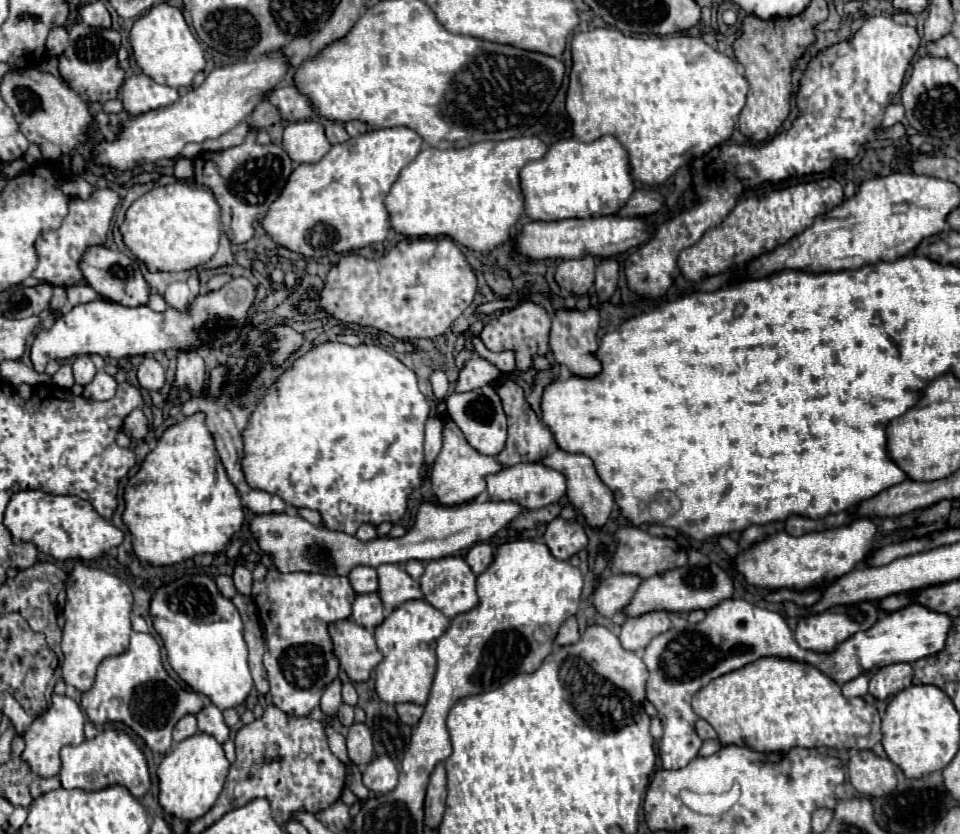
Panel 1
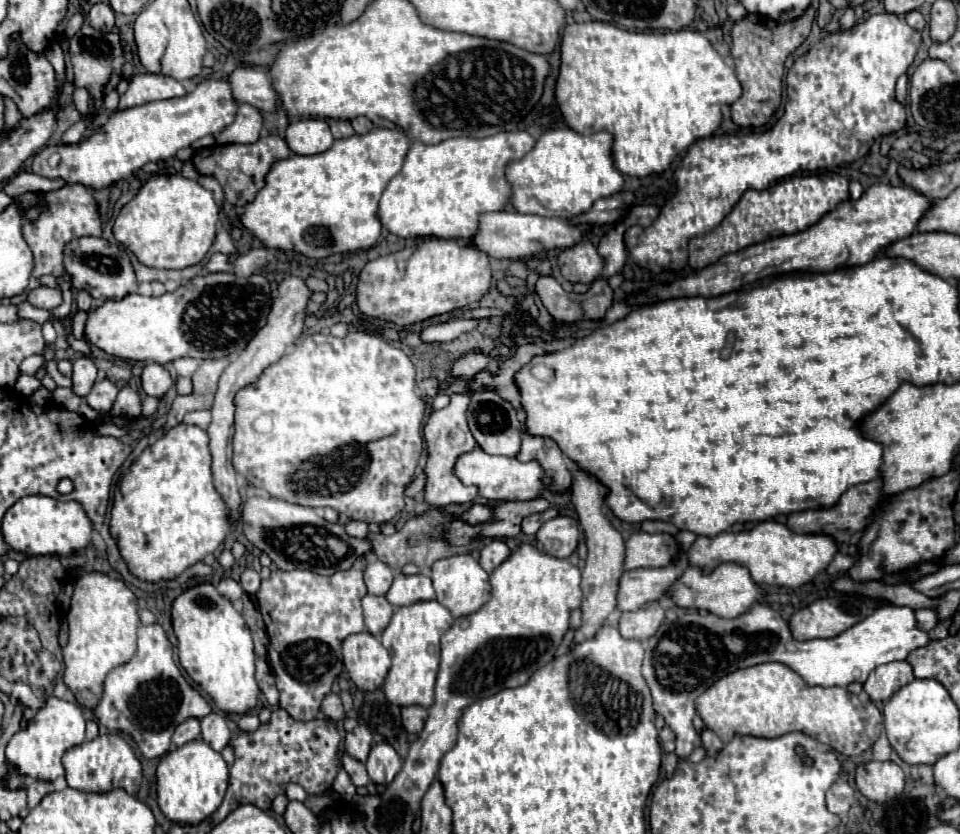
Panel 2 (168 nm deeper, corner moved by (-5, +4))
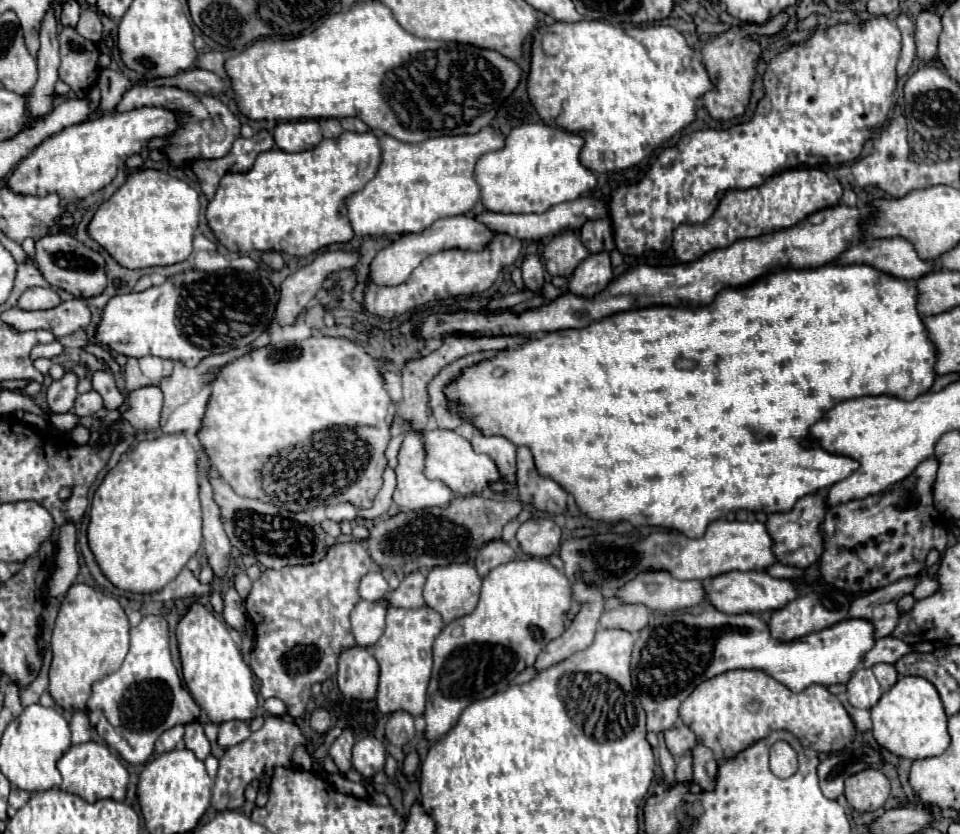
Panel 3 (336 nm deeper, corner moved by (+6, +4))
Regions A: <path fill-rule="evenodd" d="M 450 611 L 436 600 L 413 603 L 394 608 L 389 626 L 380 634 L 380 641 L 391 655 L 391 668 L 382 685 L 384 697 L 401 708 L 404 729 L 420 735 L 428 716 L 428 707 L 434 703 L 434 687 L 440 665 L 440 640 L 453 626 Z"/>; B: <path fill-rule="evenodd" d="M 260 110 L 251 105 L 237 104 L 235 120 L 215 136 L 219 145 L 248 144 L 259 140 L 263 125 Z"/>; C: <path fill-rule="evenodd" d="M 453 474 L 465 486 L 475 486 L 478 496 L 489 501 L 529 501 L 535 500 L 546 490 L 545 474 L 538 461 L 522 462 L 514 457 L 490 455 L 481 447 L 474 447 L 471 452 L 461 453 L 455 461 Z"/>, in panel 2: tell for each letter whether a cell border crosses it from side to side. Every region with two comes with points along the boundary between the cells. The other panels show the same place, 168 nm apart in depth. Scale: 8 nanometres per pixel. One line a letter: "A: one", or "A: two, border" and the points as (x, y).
A: two, border (401, 709), (411, 704), (419, 704), (427, 709)
B: one
C: one

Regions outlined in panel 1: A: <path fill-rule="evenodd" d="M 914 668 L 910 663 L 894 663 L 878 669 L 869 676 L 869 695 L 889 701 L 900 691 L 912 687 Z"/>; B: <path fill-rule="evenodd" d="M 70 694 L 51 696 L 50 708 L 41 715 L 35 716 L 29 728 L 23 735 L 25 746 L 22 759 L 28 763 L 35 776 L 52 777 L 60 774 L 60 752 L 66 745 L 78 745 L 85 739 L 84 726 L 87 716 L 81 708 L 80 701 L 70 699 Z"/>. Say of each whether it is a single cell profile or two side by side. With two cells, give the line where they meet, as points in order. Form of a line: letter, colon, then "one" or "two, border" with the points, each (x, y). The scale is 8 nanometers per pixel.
A: one
B: one

